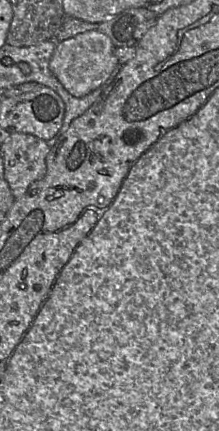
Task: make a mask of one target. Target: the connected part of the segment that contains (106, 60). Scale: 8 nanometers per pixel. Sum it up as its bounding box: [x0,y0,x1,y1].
[49,30,119,97]

